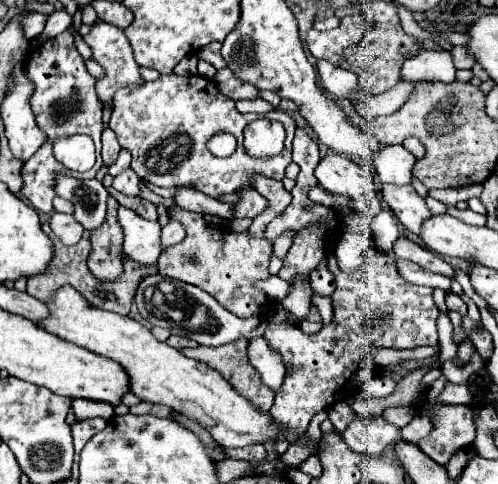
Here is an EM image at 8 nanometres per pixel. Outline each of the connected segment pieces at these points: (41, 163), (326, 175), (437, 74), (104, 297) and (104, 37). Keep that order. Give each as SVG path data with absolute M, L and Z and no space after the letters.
M46 142L30 160L26 160L24 168L22 168L22 178L24 178L24 188L20 190L20 194L38 210L38 212L52 212L52 198L56 196L54 192L54 176L62 172L66 174L66 168L52 158L52 142Z
M328 154L316 166L318 184L332 194L350 198L350 208L366 216L380 214L382 206L374 186L374 178L360 164L340 154Z
M422 50L418 56L408 58L406 66L402 68L404 82L420 82L420 80L434 80L434 82L454 82L456 68L452 62L452 54L446 50Z
M48 222L42 224L42 230L52 238L54 242L54 260L50 262L50 268L46 270L46 274L40 274L40 276L34 276L34 278L28 278L28 294L34 296L36 300L42 300L44 304L48 304L54 296L54 292L58 288L62 288L64 284L72 286L74 290L78 290L90 306L94 308L102 308L102 310L110 310L110 312L116 312L116 314L122 314L122 316L128 316L130 314L130 306L132 306L132 300L134 300L134 294L136 294L136 288L138 284L146 278L146 276L152 276L152 274L158 274L156 266L140 266L138 262L130 260L124 252L122 252L122 264L124 264L124 272L122 276L118 278L118 290L106 290L106 284L104 282L98 282L98 278L88 270L86 266L86 260L88 260L88 254L92 250L90 246L90 240L88 238L82 238L78 244L74 246L64 246L58 236L50 230Z
M96 22L92 26L92 30L84 36L84 42L92 48L94 52L94 60L106 70L106 76L96 80L96 92L100 96L100 100L104 104L110 104L112 98L114 98L114 92L118 88L124 88L124 86L130 86L130 88L136 88L140 82L142 82L142 76L138 72L138 62L134 60L132 56L132 48L130 48L130 42L126 40L124 32L112 24L104 24L104 22Z

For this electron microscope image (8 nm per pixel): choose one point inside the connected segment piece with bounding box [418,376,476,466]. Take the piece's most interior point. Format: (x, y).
(454, 429)

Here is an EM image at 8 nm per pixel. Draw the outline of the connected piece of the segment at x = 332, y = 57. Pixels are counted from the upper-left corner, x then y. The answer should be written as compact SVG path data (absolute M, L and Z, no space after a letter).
M360 14L344 16L340 26L334 30L326 30L326 32L308 30L306 46L314 58L326 58L332 64L340 66L344 48L360 42L362 34L368 28L370 28L370 22L364 16L360 16Z

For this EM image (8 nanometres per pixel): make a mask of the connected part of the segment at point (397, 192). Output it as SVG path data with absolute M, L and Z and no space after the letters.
M384 184L382 186L382 198L390 206L390 210L398 216L404 228L420 236L422 220L430 218L430 210L424 202L422 196L414 190L414 186L392 186Z

